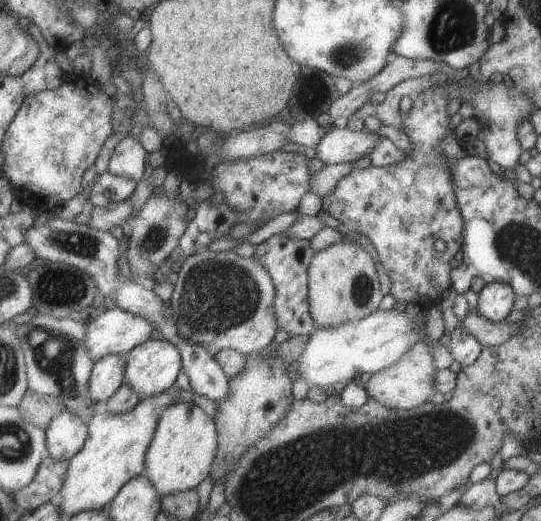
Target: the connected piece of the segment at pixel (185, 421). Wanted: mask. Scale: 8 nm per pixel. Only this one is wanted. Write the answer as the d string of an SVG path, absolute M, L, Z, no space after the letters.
M182 402L172 405L164 411L156 439L148 453L146 475L158 487L162 499L170 493L190 491L200 487L214 469L218 458L221 440L217 419L212 418L200 405L194 402Z

